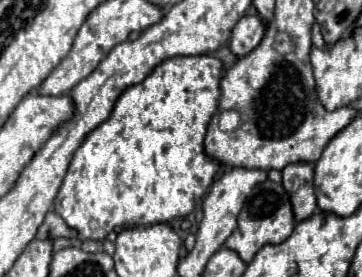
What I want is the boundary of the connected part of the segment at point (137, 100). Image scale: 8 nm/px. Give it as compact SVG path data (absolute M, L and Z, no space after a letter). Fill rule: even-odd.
M176 56L158 64L144 82L130 86L110 118L92 130L74 152L68 174L54 200L54 212L78 234L78 240L104 242L120 226L150 226L188 216L212 186L218 162L204 154L204 134L218 110L222 64L212 56Z

